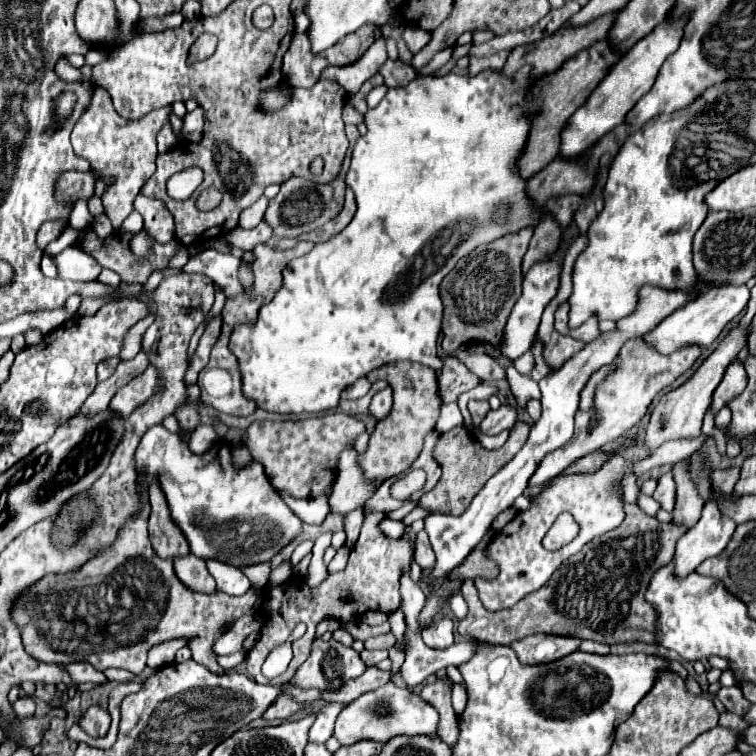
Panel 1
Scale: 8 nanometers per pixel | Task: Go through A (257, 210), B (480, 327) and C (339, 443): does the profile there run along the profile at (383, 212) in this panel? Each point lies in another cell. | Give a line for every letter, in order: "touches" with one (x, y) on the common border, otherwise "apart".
A: apart
B: touches (459, 260)
C: touches (317, 414)

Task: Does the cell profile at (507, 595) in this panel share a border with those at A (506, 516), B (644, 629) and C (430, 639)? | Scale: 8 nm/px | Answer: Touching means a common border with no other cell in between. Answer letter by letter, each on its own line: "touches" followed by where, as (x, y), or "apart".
A: touches (507, 523)
B: touches (549, 577)
C: apart

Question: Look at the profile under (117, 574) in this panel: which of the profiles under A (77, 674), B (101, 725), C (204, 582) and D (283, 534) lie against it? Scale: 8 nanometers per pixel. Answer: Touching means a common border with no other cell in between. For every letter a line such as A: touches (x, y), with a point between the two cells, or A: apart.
A: touches (87, 662)
B: apart
C: touches (185, 584)
D: touches (144, 476)

